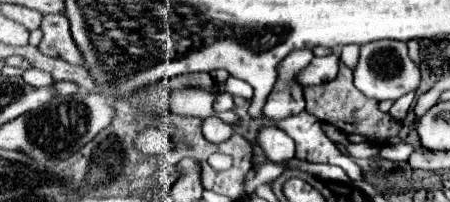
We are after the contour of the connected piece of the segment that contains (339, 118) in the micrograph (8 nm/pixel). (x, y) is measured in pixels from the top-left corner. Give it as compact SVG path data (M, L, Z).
M343 62L339 64L341 70L333 82L325 82L321 86L307 86L303 88L305 100L307 100L307 110L309 114L315 114L321 122L327 122L335 126L337 130L345 134L363 134L371 142L385 144L389 136L397 136L401 130L401 122L395 122L389 114L381 112L377 108L377 100L365 98L355 86L353 86L353 74L351 68L347 68Z

